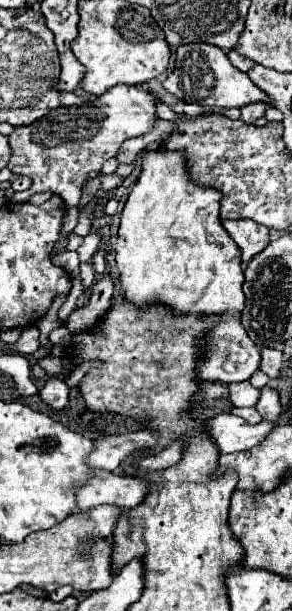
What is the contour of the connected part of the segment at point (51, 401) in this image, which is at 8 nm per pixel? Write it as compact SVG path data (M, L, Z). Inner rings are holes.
M50 378L46 382L46 386L40 390L40 398L50 410L62 410L68 404L68 386L66 386L66 382L62 382L58 378Z

